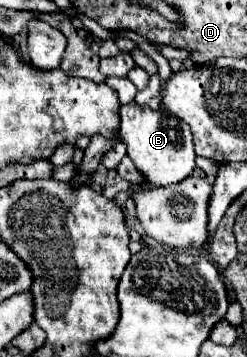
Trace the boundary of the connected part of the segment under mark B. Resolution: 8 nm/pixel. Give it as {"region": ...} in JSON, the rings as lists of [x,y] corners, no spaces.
{"region":[[[135,102],[121,106],[119,116],[119,138],[127,144],[127,156],[141,172],[143,184],[147,188],[171,186],[193,174],[197,154],[193,150],[191,130],[187,128],[187,124],[183,124],[183,120],[171,116],[163,108],[153,112],[149,108],[139,108]]]}

